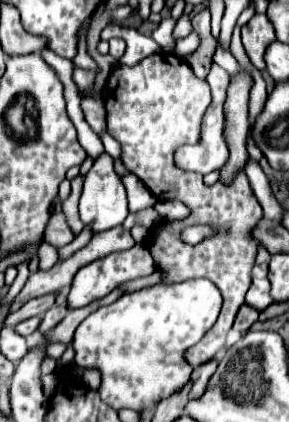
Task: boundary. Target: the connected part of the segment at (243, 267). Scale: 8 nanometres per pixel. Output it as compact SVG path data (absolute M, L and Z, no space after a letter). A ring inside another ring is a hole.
M155 53L133 67L117 65L111 71L111 77L107 77L101 97L107 109L109 133L123 149L123 165L135 173L159 201L175 199L189 209L185 219L161 221L159 231L151 231L147 239L147 249L155 261L155 269L161 273L161 283L173 285L193 277L207 277L219 287L225 299L221 319L205 333L199 345L193 345L185 355L187 363L197 367L225 349L227 331L231 329L239 307L245 303L243 297L251 285L251 271L259 247L253 231L263 217L261 205L243 171L239 171L229 185L221 181L205 185L201 173L185 173L175 167L173 151L185 143L199 143L203 113L211 103L207 81L195 77L185 59L179 59L173 53ZM187 225L211 225L215 233L199 245L187 245L181 241L181 229L187 229Z

